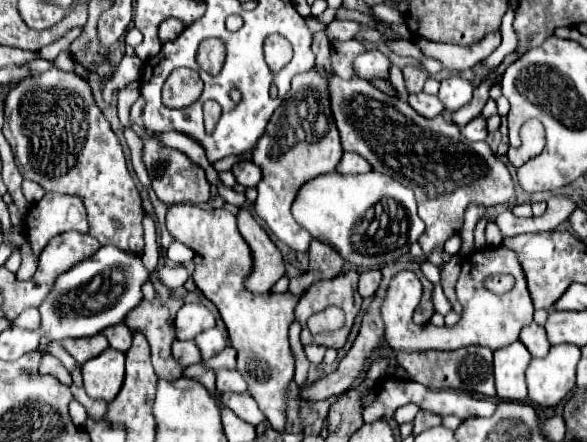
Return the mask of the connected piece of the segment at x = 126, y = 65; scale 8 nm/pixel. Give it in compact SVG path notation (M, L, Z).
M125 54L115 71L113 78L107 82L103 90L104 101L107 104L111 103L105 100L105 90L110 94L110 92L116 92L135 80L140 80L143 66L144 62L136 55L129 56Z

